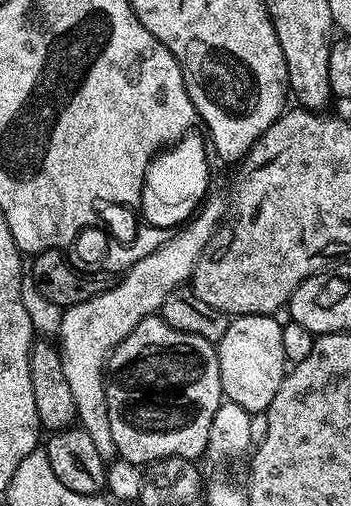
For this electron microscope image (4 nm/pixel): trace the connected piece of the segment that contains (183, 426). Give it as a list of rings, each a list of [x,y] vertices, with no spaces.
[[[154,315],[143,319],[139,323],[139,327],[135,327],[135,331],[131,331],[131,335],[127,335],[127,339],[123,339],[123,343],[119,343],[119,347],[115,347],[115,351],[109,356],[108,368],[110,370],[121,369],[117,382],[114,385],[112,382],[105,390],[107,407],[111,415],[111,436],[115,438],[117,457],[120,460],[129,461],[132,465],[138,467],[145,467],[154,461],[161,461],[165,457],[197,459],[201,452],[206,452],[209,449],[211,419],[215,419],[215,411],[219,411],[223,400],[221,380],[219,379],[219,359],[217,358],[217,347],[214,342],[203,339],[199,335],[187,335],[187,331],[175,331],[175,327],[168,325],[159,315]]]

